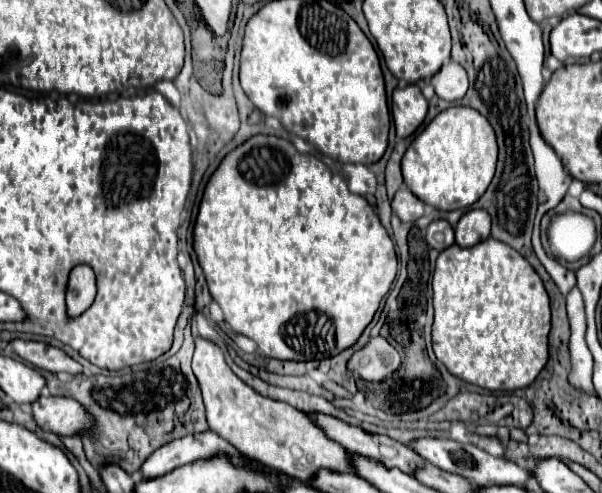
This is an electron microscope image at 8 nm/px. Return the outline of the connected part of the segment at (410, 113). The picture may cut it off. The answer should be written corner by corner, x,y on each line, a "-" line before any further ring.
407,84
393,90
391,114
397,128
397,138
407,138
421,126
427,114
427,100
417,84

